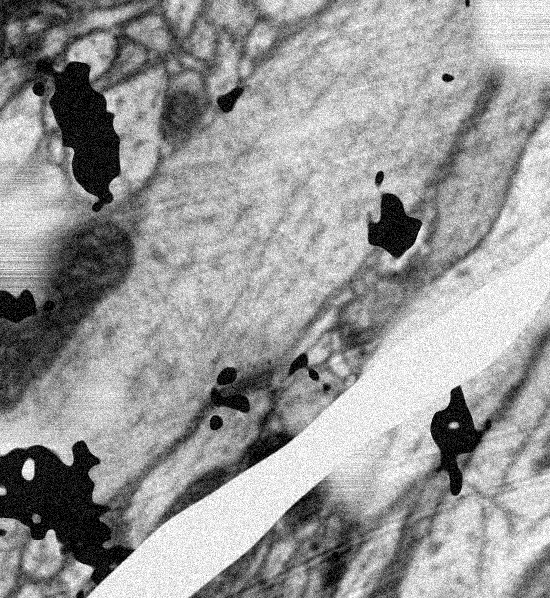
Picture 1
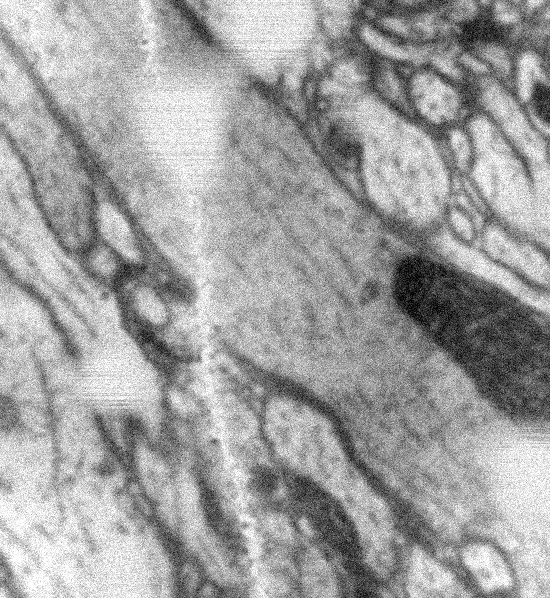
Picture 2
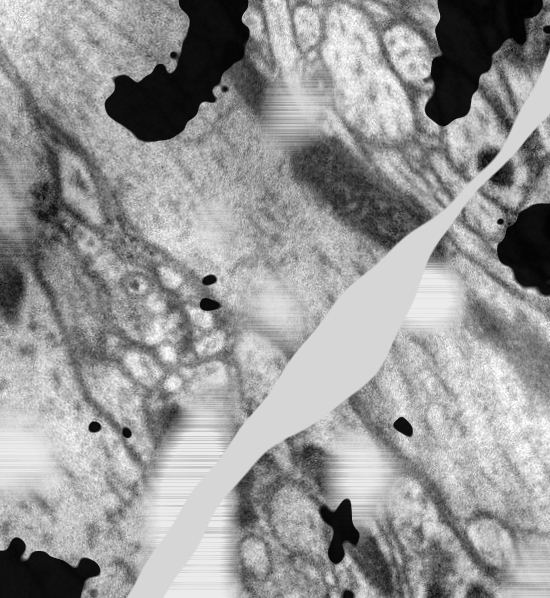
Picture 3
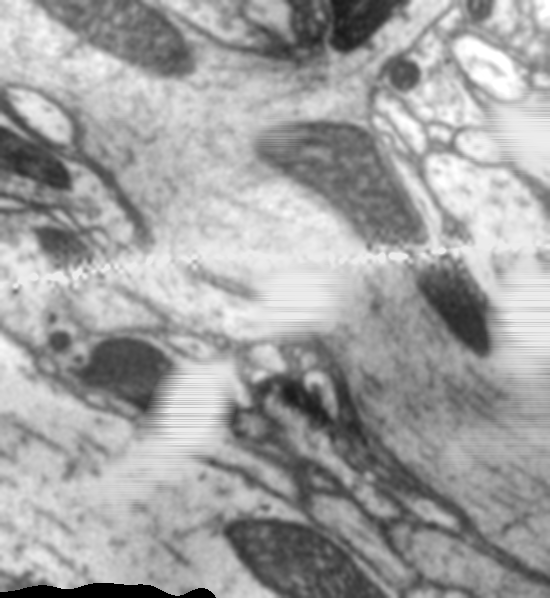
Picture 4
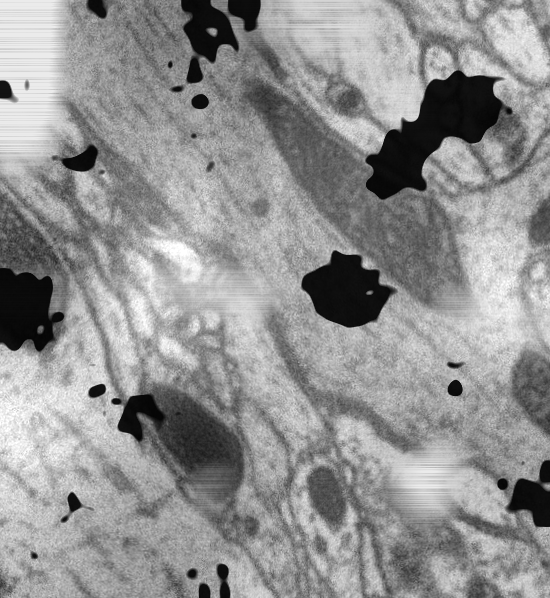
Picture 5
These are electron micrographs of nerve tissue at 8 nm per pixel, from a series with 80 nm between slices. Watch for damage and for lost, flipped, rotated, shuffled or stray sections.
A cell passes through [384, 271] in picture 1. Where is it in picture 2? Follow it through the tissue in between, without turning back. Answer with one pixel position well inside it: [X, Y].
[112, 227]

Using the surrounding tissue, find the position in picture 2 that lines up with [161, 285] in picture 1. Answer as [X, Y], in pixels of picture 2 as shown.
[371, 316]

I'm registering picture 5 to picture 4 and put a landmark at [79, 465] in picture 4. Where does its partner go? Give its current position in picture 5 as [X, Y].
[118, 518]

